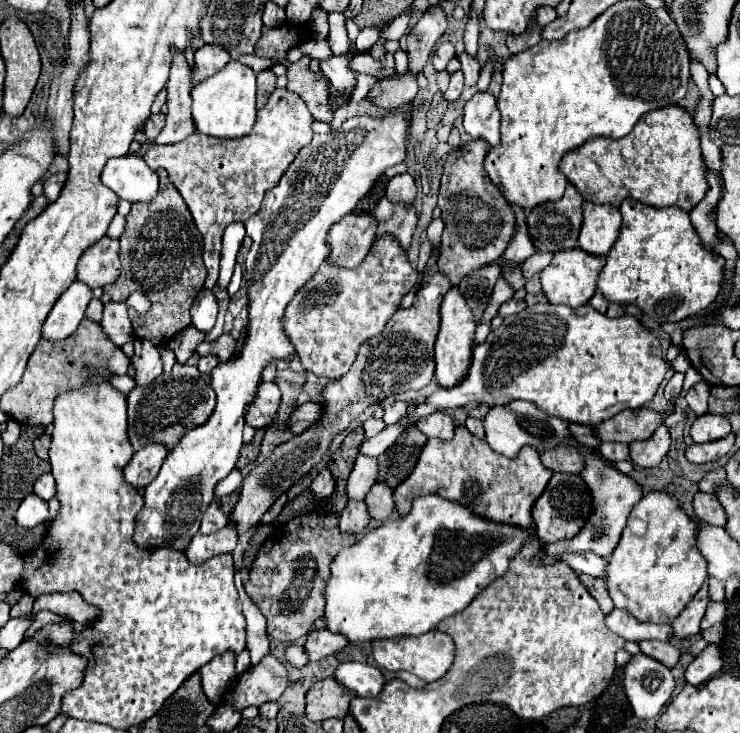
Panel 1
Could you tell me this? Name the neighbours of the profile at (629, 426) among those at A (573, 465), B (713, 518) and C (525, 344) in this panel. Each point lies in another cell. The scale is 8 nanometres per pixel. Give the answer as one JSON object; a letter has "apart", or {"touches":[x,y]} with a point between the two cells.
{"A":"apart","B":"apart","C":{"touches":[618,413]}}

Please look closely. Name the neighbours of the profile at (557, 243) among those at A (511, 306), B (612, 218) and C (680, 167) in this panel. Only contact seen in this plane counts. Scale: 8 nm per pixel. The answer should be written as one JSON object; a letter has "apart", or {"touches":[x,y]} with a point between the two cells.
{"A":"apart","B":{"touches":[581,223]},"C":{"touches":[577,190]}}

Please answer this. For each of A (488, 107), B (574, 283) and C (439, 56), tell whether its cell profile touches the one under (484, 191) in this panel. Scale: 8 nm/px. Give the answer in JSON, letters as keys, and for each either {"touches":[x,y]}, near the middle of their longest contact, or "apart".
{"A":{"touches":[483,139]},"B":"apart","C":"apart"}

